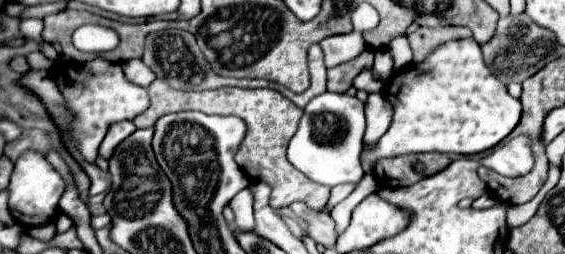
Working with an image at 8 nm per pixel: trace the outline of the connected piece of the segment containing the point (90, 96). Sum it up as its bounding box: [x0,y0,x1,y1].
[60,56,150,164]

